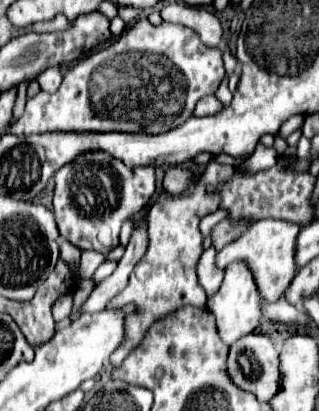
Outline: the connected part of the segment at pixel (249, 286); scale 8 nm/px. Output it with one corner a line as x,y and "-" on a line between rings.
232,263
230,267
226,267
226,277
224,277
222,287
214,295
210,295
208,303
206,303
206,309
216,319
218,335
226,345
232,345
234,341
252,333
260,325
260,317
262,317
260,301
262,301
262,297
254,285
248,265
246,263

